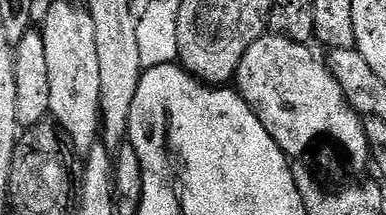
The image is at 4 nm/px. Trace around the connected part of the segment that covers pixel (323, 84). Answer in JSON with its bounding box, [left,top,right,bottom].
[234,31,370,173]

